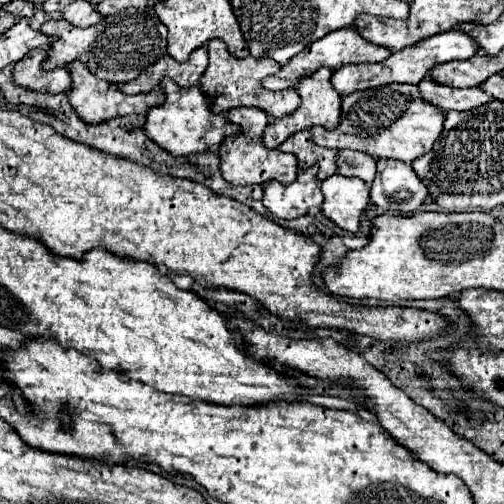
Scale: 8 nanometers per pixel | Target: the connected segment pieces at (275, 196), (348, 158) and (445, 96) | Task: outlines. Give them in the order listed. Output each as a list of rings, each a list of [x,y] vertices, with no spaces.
[[[308,168],[302,176],[298,174],[298,178],[288,186],[282,186],[272,180],[266,182],[262,204],[276,218],[284,218],[284,220],[300,218],[310,210],[320,208],[322,192],[320,192],[320,182],[316,180],[316,172],[318,168]]]
[[[338,150],[338,174],[360,178],[370,184],[376,174],[376,158],[356,150]]]
[[[424,78],[418,84],[418,90],[424,102],[440,108],[442,112],[450,112],[450,110],[464,112],[490,102],[490,96],[486,96],[486,92],[482,92],[480,88],[446,88],[434,84],[434,80],[428,78]]]

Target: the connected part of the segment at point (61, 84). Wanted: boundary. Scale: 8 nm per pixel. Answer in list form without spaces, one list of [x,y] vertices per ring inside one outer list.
[[[34,50],[30,56],[24,56],[18,64],[14,64],[12,80],[16,86],[34,90],[34,92],[48,92],[48,94],[60,94],[70,88],[70,74],[66,68],[56,70],[42,70],[42,60],[46,58],[46,52]]]

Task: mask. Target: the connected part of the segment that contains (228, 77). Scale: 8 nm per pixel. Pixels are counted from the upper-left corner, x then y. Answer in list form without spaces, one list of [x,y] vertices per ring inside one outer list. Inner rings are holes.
[[[210,40],[206,44],[206,50],[208,50],[210,64],[200,78],[200,88],[208,98],[212,96],[212,102],[214,102],[212,112],[214,114],[224,114],[230,108],[238,108],[238,106],[252,106],[252,108],[262,108],[266,114],[270,114],[274,118],[282,118],[282,116],[288,116],[290,112],[294,112],[294,108],[298,108],[300,96],[296,94],[296,90],[270,92],[270,90],[262,88],[262,84],[260,84],[262,78],[276,74],[280,70],[280,64],[274,64],[274,60],[252,58],[252,56],[234,58],[226,50],[226,44],[222,44],[220,40]]]

